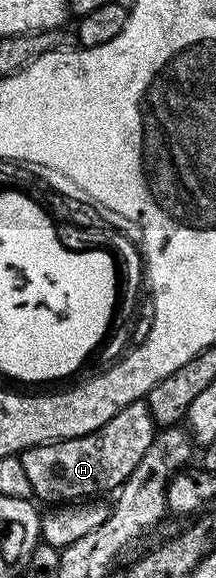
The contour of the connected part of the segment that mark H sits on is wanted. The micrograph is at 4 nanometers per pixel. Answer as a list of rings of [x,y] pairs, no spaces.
[[[144,401],[129,403],[120,413],[116,413],[100,429],[87,435],[60,439],[56,443],[41,443],[23,451],[20,458],[24,465],[24,473],[28,476],[28,485],[32,485],[35,500],[43,499],[46,505],[65,505],[71,501],[82,501],[87,497],[98,497],[101,491],[117,492],[122,482],[140,465],[140,457],[148,453],[148,445],[152,445],[156,434],[154,418]]]

